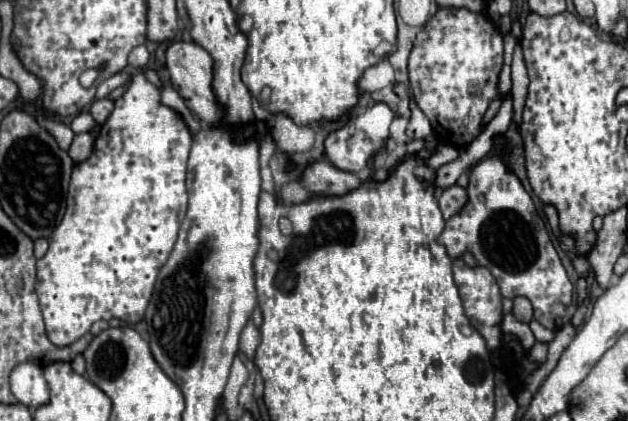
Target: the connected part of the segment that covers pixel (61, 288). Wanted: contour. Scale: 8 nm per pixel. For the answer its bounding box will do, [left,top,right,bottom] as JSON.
[37,72,193,348]

